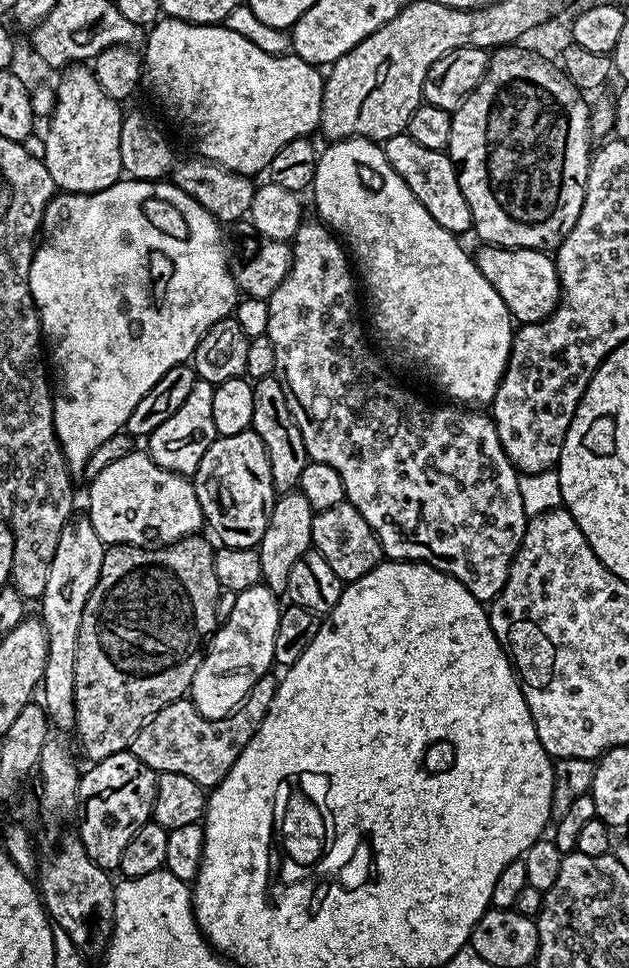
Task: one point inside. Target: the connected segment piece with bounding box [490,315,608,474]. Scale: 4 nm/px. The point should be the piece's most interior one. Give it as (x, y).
(544, 380)

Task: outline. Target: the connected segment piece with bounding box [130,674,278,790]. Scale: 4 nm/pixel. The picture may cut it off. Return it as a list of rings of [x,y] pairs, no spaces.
[[[272,674],[258,678],[251,694],[227,720],[211,720],[198,714],[188,698],[170,702],[170,706],[158,710],[158,714],[138,730],[130,750],[158,774],[186,774],[186,778],[194,778],[198,786],[211,790],[226,778],[226,774],[230,774],[230,766],[238,762],[238,754],[246,750],[246,742],[250,742],[258,726],[262,726],[262,718],[266,718],[270,702],[274,702],[277,683],[277,677]]]

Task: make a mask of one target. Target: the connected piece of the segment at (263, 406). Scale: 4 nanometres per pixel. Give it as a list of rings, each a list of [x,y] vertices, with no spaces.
[[[273,374],[253,383],[254,390],[254,418],[251,431],[262,438],[266,446],[266,454],[270,458],[270,472],[277,493],[283,494],[293,491],[302,478],[302,470],[308,465],[308,451],[306,442],[302,442],[302,430],[290,410],[290,402],[286,398],[284,381],[279,375]]]

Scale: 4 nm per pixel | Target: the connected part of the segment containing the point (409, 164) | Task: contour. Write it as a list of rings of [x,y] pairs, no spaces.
[[[407,131],[397,132],[400,133],[390,137],[386,142],[383,141],[382,144],[390,166],[394,166],[394,170],[400,175],[402,182],[406,182],[406,186],[410,186],[414,198],[418,198],[418,202],[422,202],[422,206],[426,206],[430,218],[434,218],[434,222],[438,222],[438,226],[442,226],[447,232],[453,234],[471,233],[473,226],[470,202],[466,202],[466,194],[462,194],[456,165],[453,164],[447,152],[430,150],[427,146],[421,146],[418,142],[414,142],[414,138],[408,136]]]

